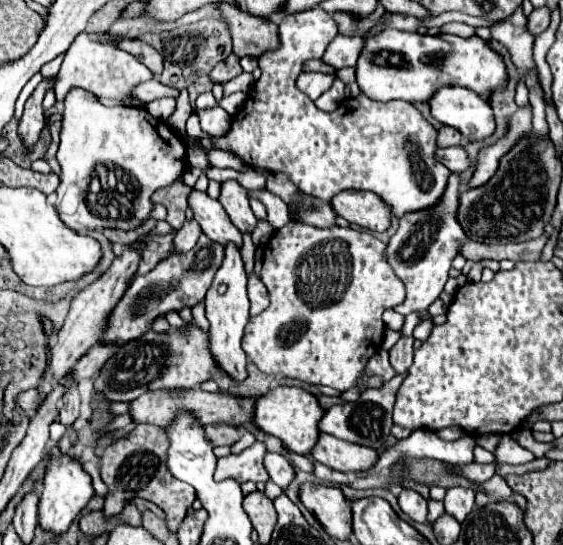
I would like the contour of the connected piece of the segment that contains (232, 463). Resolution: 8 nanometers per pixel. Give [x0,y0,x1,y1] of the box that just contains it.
[215,443,269,483]

